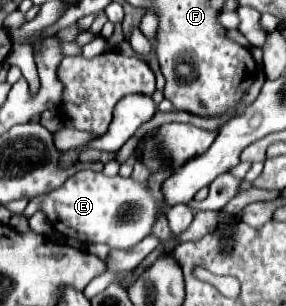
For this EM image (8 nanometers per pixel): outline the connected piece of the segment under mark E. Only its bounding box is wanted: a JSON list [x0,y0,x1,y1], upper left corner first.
[24,166,178,250]

